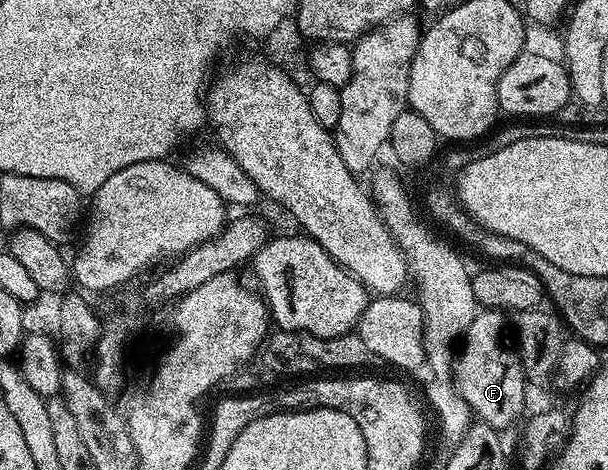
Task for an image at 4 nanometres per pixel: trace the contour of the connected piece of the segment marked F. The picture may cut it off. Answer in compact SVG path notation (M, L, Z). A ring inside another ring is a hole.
M497 309L479 311L474 316L472 327L466 332L460 345L460 352L452 365L452 380L460 396L468 403L471 414L481 424L499 431L505 431L509 425L514 425L521 419L522 412L526 409L526 393L528 394L528 384L519 354L502 342L502 317L503 314Z

